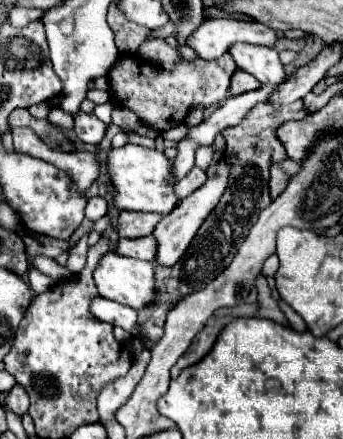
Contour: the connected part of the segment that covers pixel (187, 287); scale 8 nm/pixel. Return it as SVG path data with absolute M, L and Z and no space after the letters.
M297 100L289 106L271 106L271 104L257 104L241 124L225 128L223 136L227 142L225 148L225 158L231 164L231 178L229 186L219 200L217 208L205 218L203 226L199 228L197 236L193 238L191 246L187 252L181 256L181 260L173 266L157 266L155 268L155 280L157 280L157 302L151 304L149 308L143 308L139 312L139 324L141 324L141 334L145 336L147 348L151 348L157 340L163 336L163 324L165 324L165 314L169 308L179 304L185 296L205 288L209 280L215 280L233 260L237 254L237 246L245 240L249 234L249 228L257 222L257 216L263 208L271 204L269 196L269 168L273 164L281 164L285 160L285 148L275 136L275 130L287 122L287 120L301 120L305 118L305 106L303 100Z

